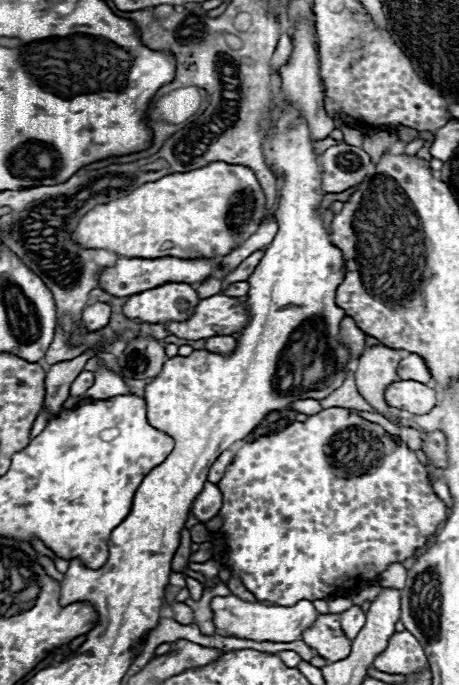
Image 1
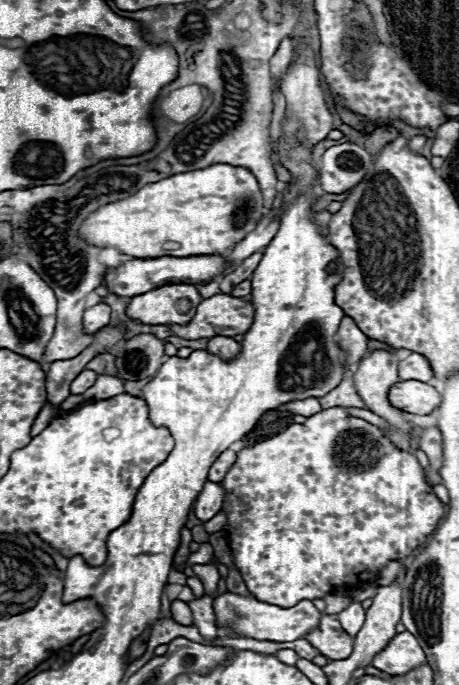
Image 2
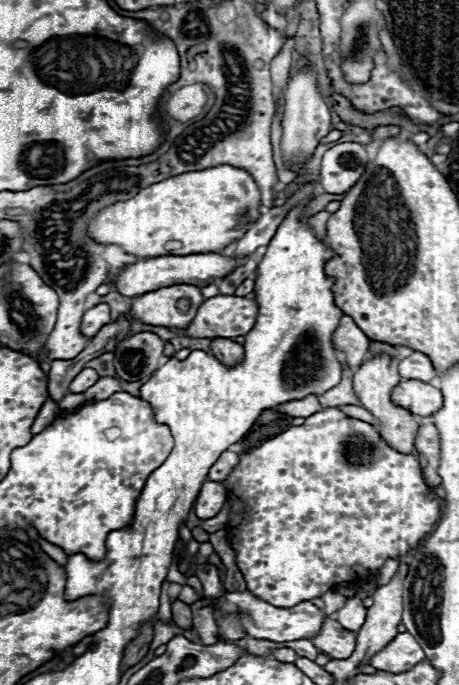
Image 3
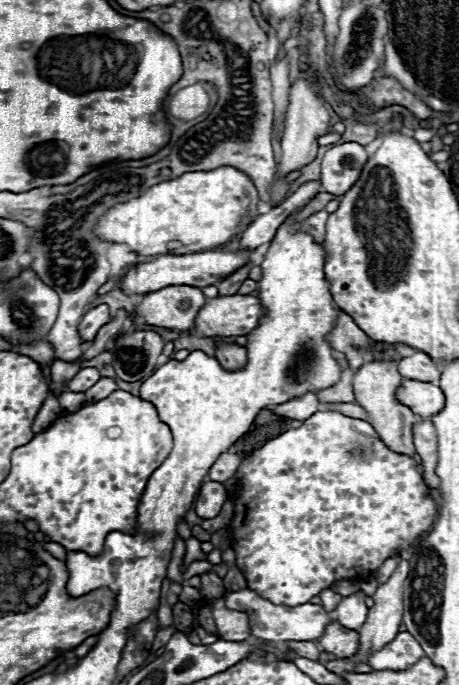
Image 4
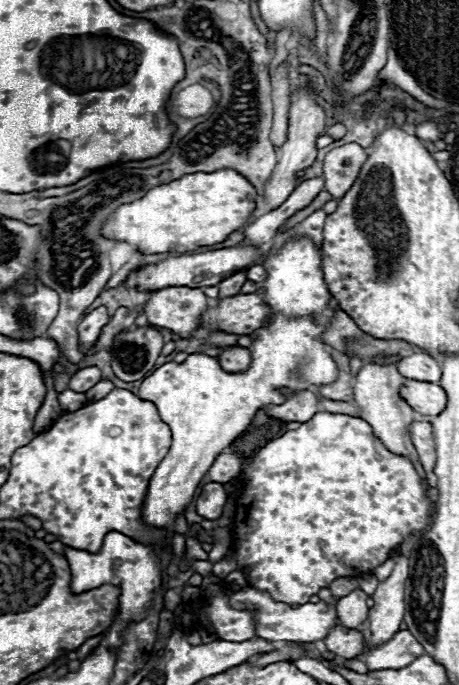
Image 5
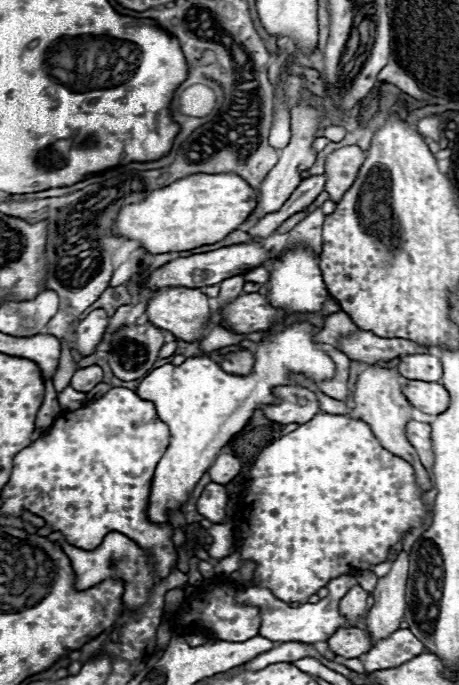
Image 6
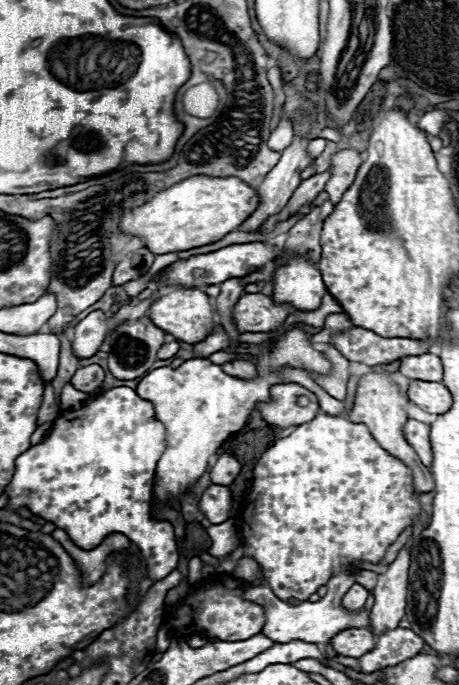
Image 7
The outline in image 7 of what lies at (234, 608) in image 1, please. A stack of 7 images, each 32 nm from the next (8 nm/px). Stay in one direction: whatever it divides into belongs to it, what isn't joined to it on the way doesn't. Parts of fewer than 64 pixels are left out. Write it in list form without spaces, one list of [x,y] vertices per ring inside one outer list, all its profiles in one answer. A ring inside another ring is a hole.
[[[338,572],[328,582],[328,594],[324,598],[320,598],[318,602],[284,602],[284,600],[276,598],[270,588],[264,588],[264,586],[248,588],[244,592],[244,598],[254,604],[260,604],[264,608],[266,622],[262,626],[262,634],[268,636],[270,640],[280,642],[280,644],[284,640],[304,640],[304,642],[312,642],[312,644],[328,644],[330,638],[344,628],[368,628],[368,610],[350,614],[350,612],[344,612],[344,608],[340,608],[342,596],[348,592],[348,588],[354,582],[356,582],[354,574]]]

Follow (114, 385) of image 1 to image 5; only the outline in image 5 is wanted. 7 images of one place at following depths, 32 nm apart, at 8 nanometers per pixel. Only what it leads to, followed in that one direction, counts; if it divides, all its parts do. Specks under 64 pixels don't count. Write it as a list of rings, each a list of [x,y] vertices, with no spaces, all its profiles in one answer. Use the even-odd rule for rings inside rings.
[[[100,380],[100,384],[96,384],[96,386],[92,386],[88,392],[86,392],[86,398],[88,398],[88,402],[96,402],[96,400],[100,400],[100,398],[104,398],[108,392],[112,392],[114,390],[114,384],[110,382],[110,380]]]

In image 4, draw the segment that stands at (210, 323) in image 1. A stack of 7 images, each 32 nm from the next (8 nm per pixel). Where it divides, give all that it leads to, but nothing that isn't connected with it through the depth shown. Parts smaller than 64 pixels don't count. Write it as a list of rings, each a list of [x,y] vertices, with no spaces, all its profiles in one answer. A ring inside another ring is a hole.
[[[216,296],[208,300],[188,334],[214,338],[214,336],[246,336],[256,328],[262,316],[258,296]]]

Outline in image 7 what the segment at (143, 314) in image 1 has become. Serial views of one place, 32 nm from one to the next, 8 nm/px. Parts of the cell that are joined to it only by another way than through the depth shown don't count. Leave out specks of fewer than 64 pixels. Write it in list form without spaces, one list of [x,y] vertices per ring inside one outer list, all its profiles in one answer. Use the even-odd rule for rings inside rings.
[[[178,288],[170,294],[160,296],[158,300],[152,302],[148,316],[158,328],[170,332],[176,340],[188,344],[202,342],[208,336],[208,332],[214,328],[214,310],[210,306],[210,298],[196,288]]]

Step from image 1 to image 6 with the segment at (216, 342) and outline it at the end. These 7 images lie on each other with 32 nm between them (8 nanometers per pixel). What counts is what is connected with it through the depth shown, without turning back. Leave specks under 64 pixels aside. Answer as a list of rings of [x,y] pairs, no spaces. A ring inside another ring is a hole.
[[[232,350],[224,354],[224,360],[220,362],[220,366],[228,372],[228,374],[248,374],[252,370],[254,358],[250,350]]]

